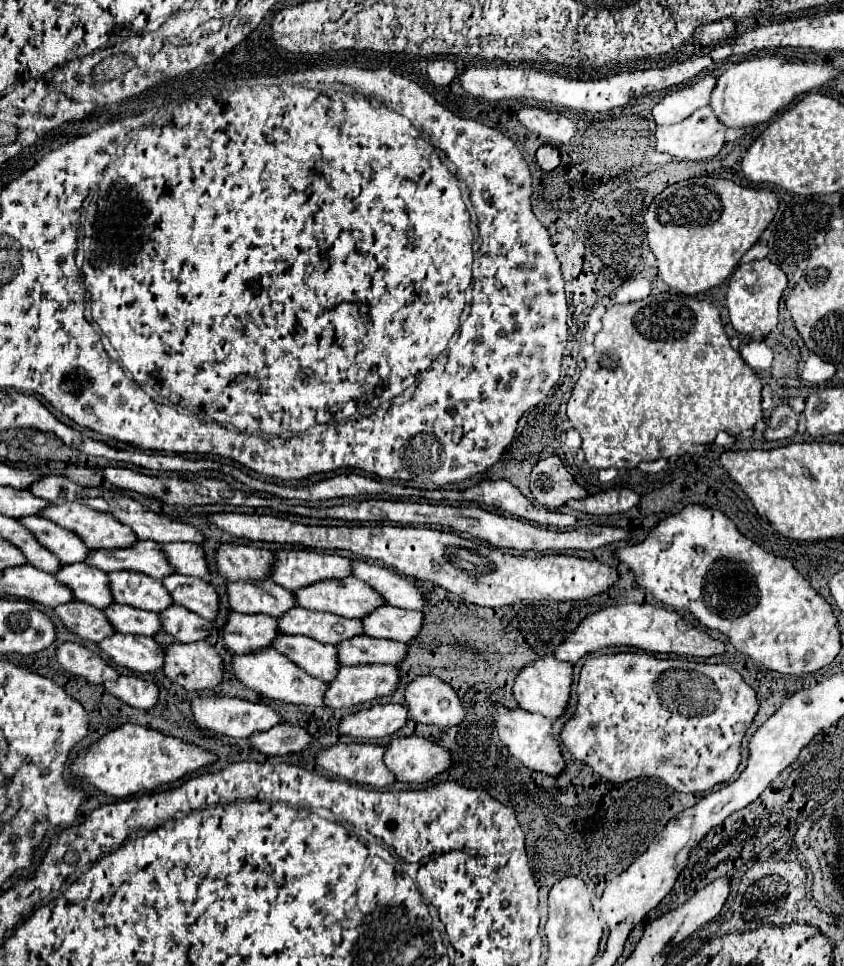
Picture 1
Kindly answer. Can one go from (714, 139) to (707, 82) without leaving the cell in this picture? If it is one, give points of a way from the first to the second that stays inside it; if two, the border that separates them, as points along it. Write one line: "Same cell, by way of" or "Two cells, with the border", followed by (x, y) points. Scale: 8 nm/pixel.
Two cells, with the border (664, 126), (665, 124), (673, 125), (683, 121), (686, 117), (690, 117), (694, 111), (709, 106)

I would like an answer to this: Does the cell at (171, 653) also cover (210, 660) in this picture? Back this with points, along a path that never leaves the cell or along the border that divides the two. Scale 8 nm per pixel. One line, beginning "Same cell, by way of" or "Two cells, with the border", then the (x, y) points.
Same cell, by way of (173, 651)

